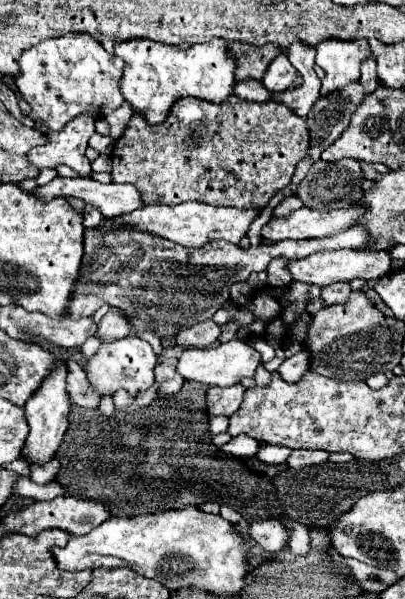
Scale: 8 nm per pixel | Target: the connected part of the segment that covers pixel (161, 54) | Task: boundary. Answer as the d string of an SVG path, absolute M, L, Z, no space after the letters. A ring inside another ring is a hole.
M138 38L116 44L114 54L124 60L124 74L120 80L124 100L150 124L162 124L178 98L192 96L208 102L224 102L236 86L234 60L228 56L224 40L190 44L180 50L178 46Z

